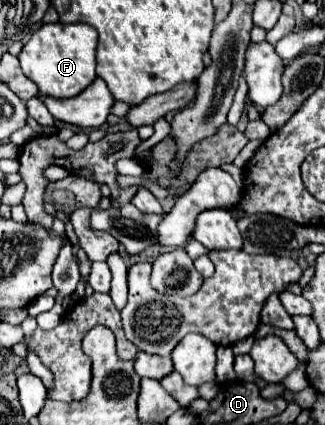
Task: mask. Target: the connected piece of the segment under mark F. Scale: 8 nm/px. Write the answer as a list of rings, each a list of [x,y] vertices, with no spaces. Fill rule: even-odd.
[[[43,24],[19,54],[23,72],[37,84],[39,92],[53,98],[71,98],[85,90],[95,78],[97,30],[87,24]]]

